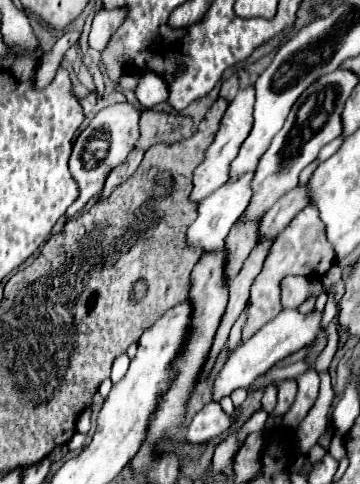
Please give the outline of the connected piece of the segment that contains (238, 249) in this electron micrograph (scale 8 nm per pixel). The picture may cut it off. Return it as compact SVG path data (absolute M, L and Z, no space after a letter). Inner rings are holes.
M234 224L226 238L226 258L228 258L228 280L240 272L244 258L248 258L252 246L256 246L258 224Z

